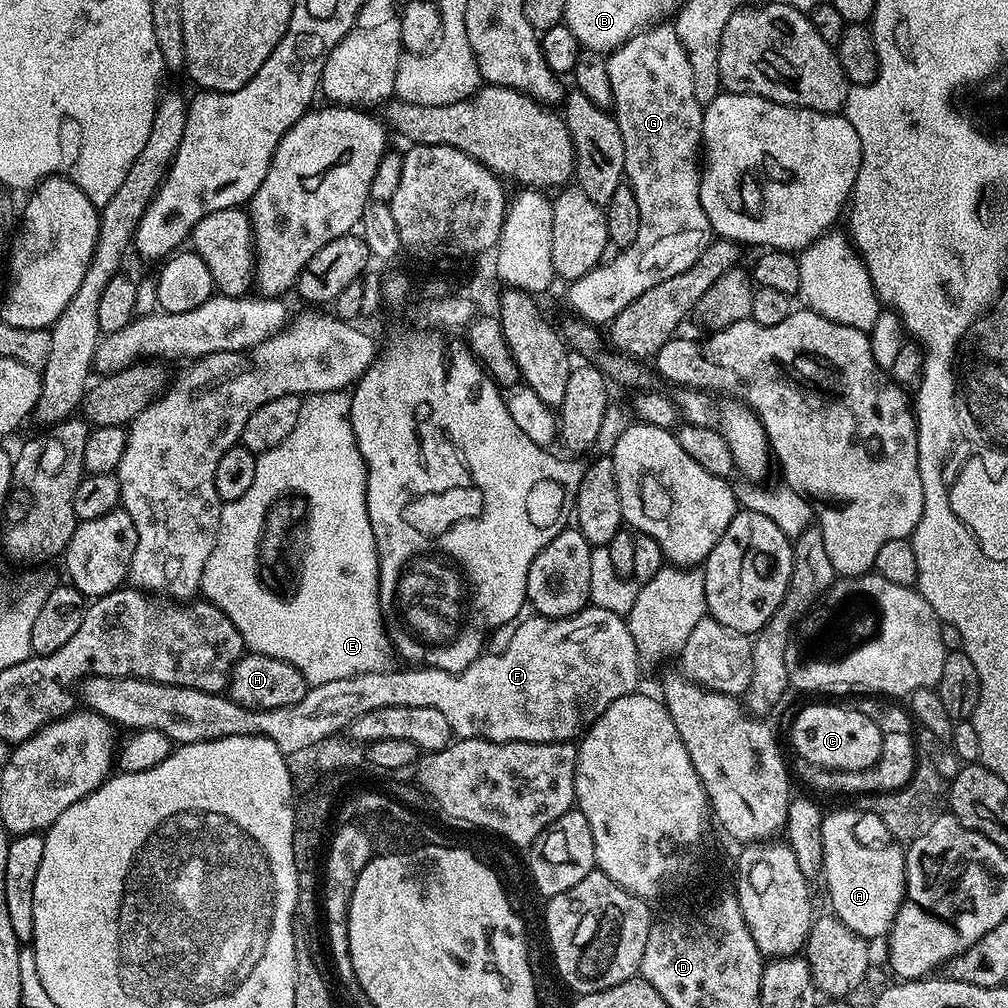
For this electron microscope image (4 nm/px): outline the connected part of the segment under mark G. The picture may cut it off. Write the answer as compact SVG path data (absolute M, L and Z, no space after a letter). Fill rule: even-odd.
M668 22L655 23L638 30L623 46L607 57L610 86L612 87L612 108L622 130L624 147L624 174L638 202L642 214L642 226L638 226L638 238L629 248L620 250L610 266L591 268L585 276L571 281L568 288L568 304L577 312L581 321L589 325L607 326L613 318L638 294L646 294L650 286L682 274L702 254L702 250L713 239L714 233L702 210L700 197L700 174L702 171L702 122L704 109L694 98L694 80L690 78L690 58L678 38L675 27Z

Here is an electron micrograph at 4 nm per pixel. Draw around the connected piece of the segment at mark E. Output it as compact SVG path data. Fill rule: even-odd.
M347 391L313 392L303 397L298 426L294 426L294 430L290 430L290 434L282 438L282 442L278 442L274 450L266 450L257 455L254 483L250 485L250 490L246 490L242 498L227 501L221 507L218 538L202 570L200 583L203 599L221 608L226 618L230 618L230 622L238 626L238 634L242 634L245 645L252 652L278 658L282 662L290 662L290 666L297 668L312 686L362 673L387 671L391 667L392 654L394 655L394 644L387 633L386 622L380 608L380 555L376 552L374 530L370 526L370 514L366 510L368 471L358 450L358 442L354 438L351 414L352 398Z

